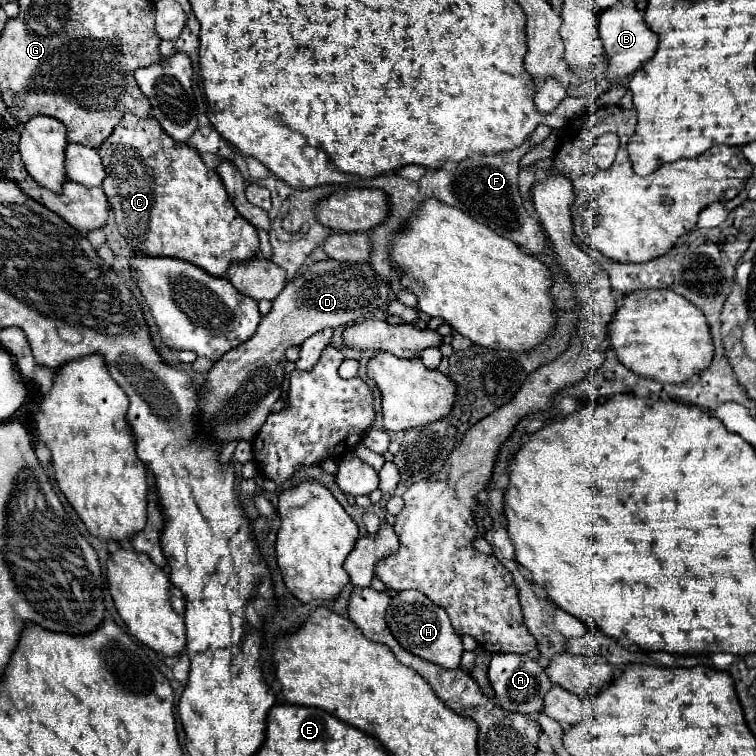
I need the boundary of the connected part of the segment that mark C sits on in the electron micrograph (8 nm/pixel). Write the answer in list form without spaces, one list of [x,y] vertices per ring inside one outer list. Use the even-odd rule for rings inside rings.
[[[131,113],[123,115],[111,137],[97,151],[107,167],[107,179],[101,187],[109,197],[119,233],[135,249],[135,253],[143,253],[147,257],[183,259],[213,277],[223,277],[233,261],[247,261],[249,257],[255,257],[259,249],[257,229],[237,213],[219,175],[201,161],[197,151],[171,139],[155,117],[139,119]]]

